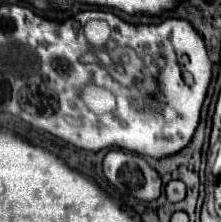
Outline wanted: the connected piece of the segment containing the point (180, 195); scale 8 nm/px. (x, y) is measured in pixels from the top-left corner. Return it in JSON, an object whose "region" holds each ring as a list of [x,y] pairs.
{"region":[[[170,181],[170,183],[166,185],[166,197],[168,197],[168,201],[172,201],[172,203],[182,201],[182,199],[186,197],[186,187],[184,187],[184,183],[182,183],[182,181]]]}

